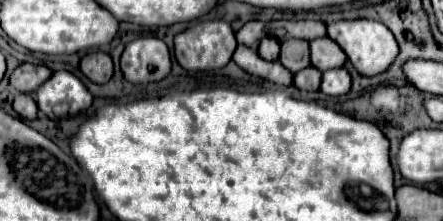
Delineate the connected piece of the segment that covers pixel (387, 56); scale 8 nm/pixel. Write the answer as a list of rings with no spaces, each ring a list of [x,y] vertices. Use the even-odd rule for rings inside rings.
[[[373,19],[331,21],[331,23],[327,23],[327,35],[347,53],[347,57],[355,65],[355,69],[367,77],[383,73],[393,63],[393,59],[397,57],[397,51],[399,51],[393,33],[383,23],[373,21]]]

